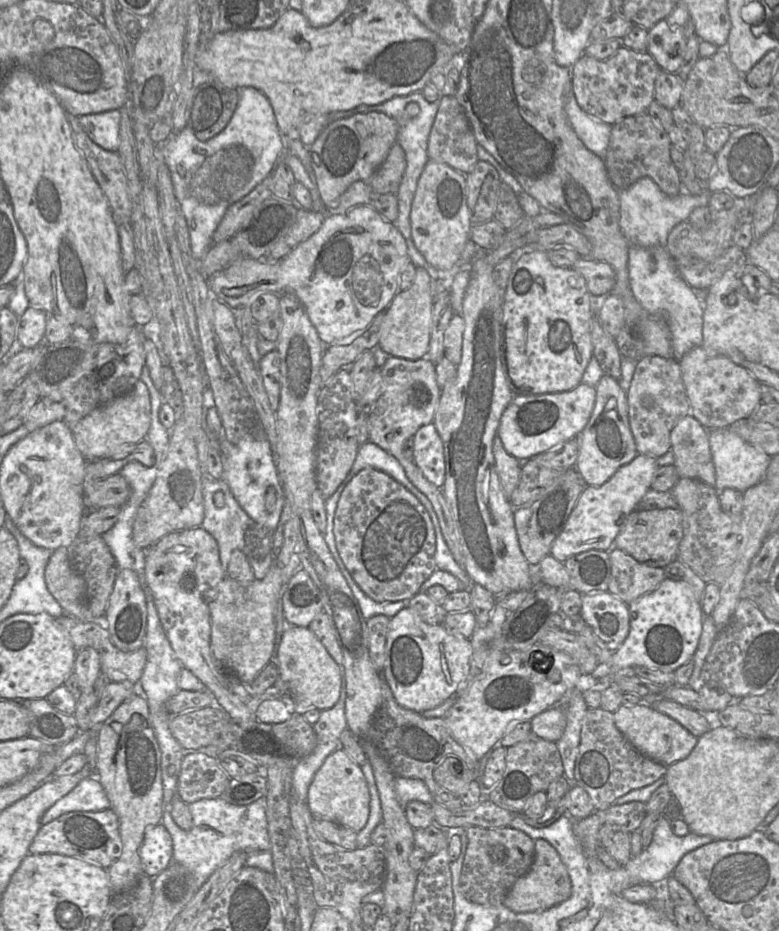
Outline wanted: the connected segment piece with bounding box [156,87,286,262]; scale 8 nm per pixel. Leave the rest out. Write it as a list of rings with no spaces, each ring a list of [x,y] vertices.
[[[242,87],[242,88],[236,88],[236,89],[238,89],[239,91],[239,101],[238,101],[237,107],[227,126],[218,135],[216,135],[210,140],[200,141],[194,135],[194,133],[190,128],[185,127],[178,134],[169,136],[164,142],[156,143],[156,144],[162,144],[162,153],[164,156],[165,163],[167,164],[171,174],[174,194],[187,223],[191,252],[194,259],[199,262],[204,258],[205,254],[207,253],[209,248],[212,246],[213,233],[218,227],[227,209],[231,205],[233,205],[234,203],[238,202],[243,197],[245,197],[248,193],[250,193],[260,182],[262,182],[267,176],[269,176],[273,172],[275,166],[280,160],[280,157],[282,157],[282,155],[284,154],[284,149],[286,149],[284,136],[282,136],[279,131],[277,121],[273,112],[273,108],[268,98],[260,90],[254,87]]]

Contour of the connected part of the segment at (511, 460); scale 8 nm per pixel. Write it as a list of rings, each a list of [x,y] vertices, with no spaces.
[[[498,435],[494,438],[492,450],[501,488],[505,497],[510,501],[512,492],[519,482],[522,462],[505,450]]]

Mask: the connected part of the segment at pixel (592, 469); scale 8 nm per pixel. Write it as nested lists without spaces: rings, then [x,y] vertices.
[[[603,374],[598,381],[594,408],[590,418],[575,437],[579,452],[575,468],[586,485],[600,486],[605,483],[621,466],[629,463],[637,454],[635,441],[628,420],[626,392],[618,380]]]

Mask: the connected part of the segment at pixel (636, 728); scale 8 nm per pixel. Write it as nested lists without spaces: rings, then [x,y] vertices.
[[[641,699],[639,704],[632,707],[621,705],[613,715],[616,727],[635,749],[666,766],[685,759],[698,742],[698,738],[680,723],[652,706],[641,704]]]

